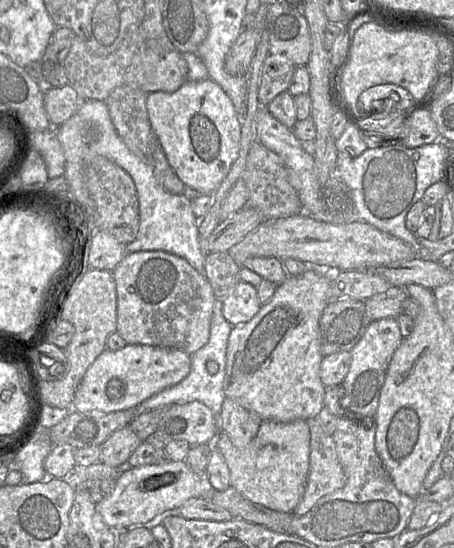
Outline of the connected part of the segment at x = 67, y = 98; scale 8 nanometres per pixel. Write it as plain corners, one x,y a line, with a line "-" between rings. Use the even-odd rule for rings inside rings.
69,84
50,88
44,92
44,108
47,116
54,127
58,127
75,114
82,106
83,102
91,99
82,99
82,97

